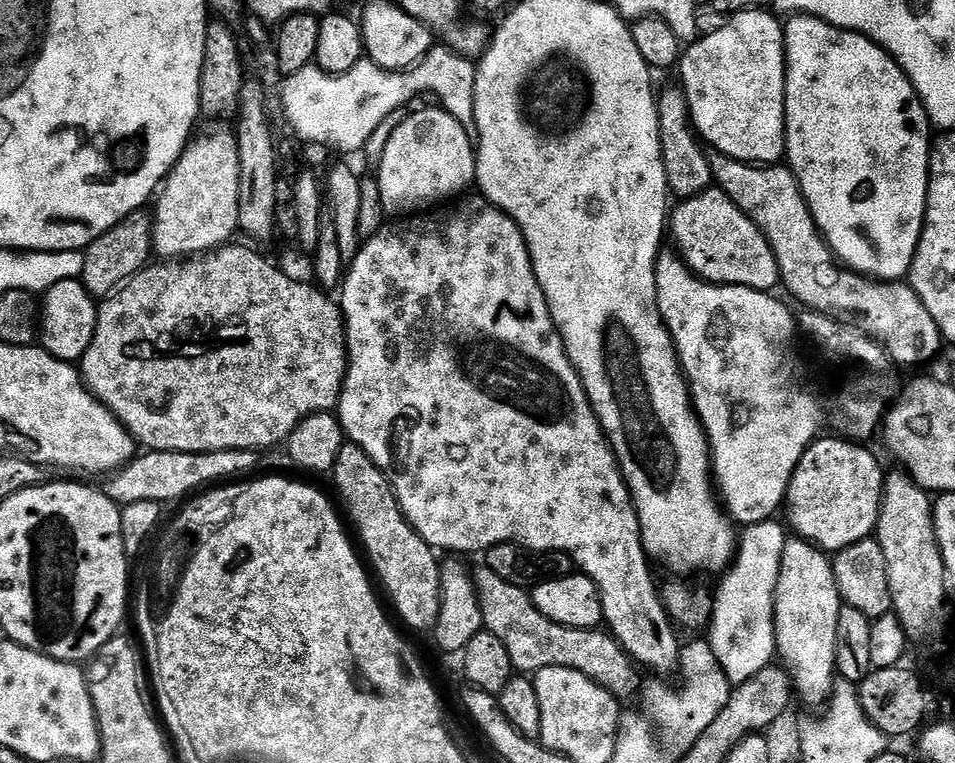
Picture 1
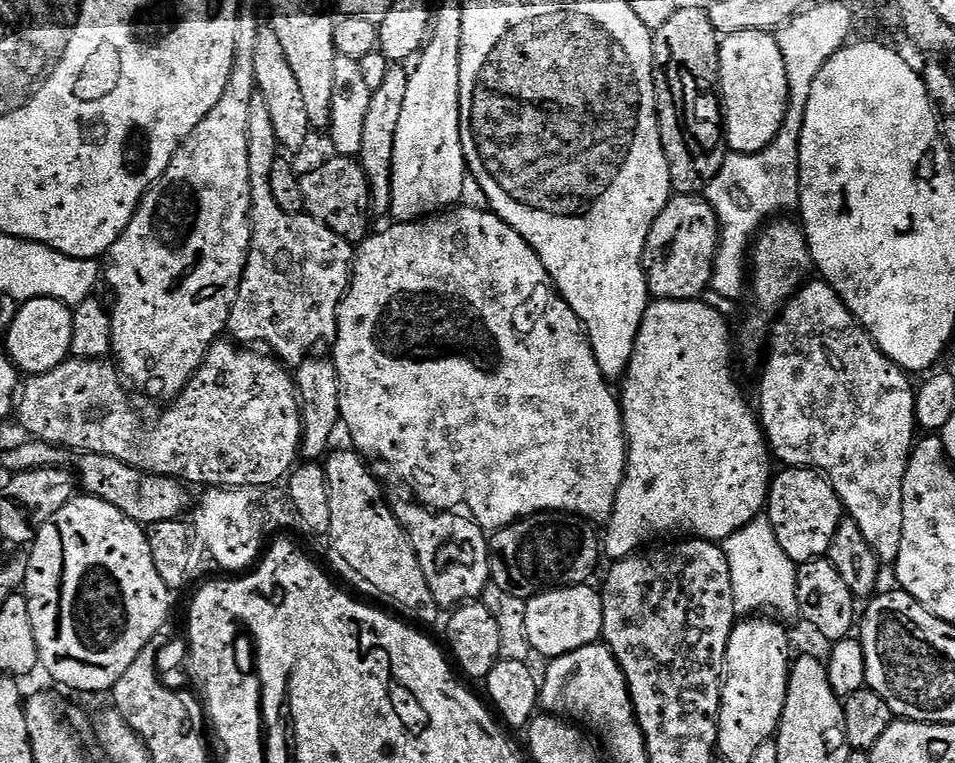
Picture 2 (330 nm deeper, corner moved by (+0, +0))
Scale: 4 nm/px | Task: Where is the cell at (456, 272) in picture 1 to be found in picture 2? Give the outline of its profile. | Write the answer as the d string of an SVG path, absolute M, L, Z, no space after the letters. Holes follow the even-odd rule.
M456 206L451 210L444 210L439 214L411 222L393 223L391 225L393 228L388 228L385 232L373 231L365 240L360 241L355 249L354 259L350 265L348 290L344 293L340 307L336 310L336 333L330 344L332 346L330 360L336 367L336 381L339 384L339 419L342 421L343 427L348 427L348 436L352 439L351 447L365 457L376 455L417 496L413 497L421 505L432 510L456 510L459 509L460 503L464 503L463 511L485 530L499 530L508 524L513 524L521 516L532 516L536 512L567 512L573 517L583 518L585 521L587 521L586 519L607 521L608 517L612 515L612 507L616 501L620 483L624 480L624 469L628 462L621 405L618 403L617 397L616 400L612 397L612 392L608 389L611 388L609 381L605 380L600 373L600 367L592 353L592 345L588 343L583 324L572 313L560 293L556 291L551 278L548 277L546 266L542 266L535 250L501 216L496 215L495 211L483 212L480 208L464 207Z

